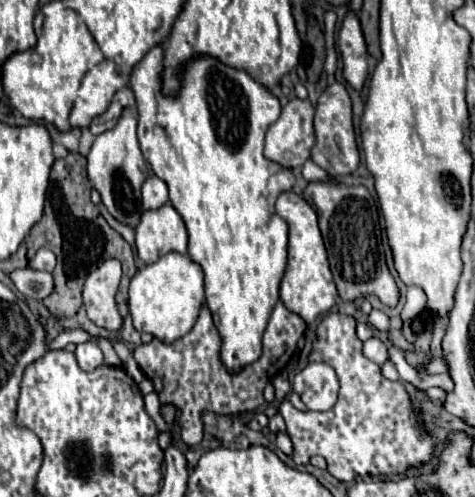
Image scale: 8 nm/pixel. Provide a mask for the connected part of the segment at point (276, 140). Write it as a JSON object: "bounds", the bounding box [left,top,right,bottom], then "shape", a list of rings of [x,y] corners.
{"bounds":[264,99,316,167],"shape":[[[290,99],[286,103],[286,107],[282,107],[282,113],[278,117],[276,123],[272,123],[266,131],[266,141],[264,141],[264,155],[274,161],[280,163],[282,167],[302,167],[306,159],[310,159],[312,147],[316,143],[316,133],[314,133],[314,107],[310,105],[310,101],[302,101],[302,99]]]}

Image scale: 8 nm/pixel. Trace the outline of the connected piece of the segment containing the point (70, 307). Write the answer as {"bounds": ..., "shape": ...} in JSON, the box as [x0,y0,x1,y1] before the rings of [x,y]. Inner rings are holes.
{"bounds":[26,153,136,319],"shape":[[[68,153],[68,157],[56,159],[50,173],[50,187],[46,193],[44,215],[26,235],[28,257],[32,257],[40,247],[48,247],[58,257],[56,269],[52,273],[56,281],[56,289],[50,297],[44,299],[44,305],[56,319],[76,315],[76,311],[82,305],[82,285],[88,271],[94,269],[98,263],[102,263],[106,257],[118,257],[122,261],[122,271],[124,271],[122,297],[116,297],[118,303],[128,301],[128,283],[136,273],[132,247],[122,239],[120,233],[116,233],[106,223],[106,219],[96,209],[96,205],[90,201],[90,191],[92,185],[86,175],[86,159],[80,153]]]}

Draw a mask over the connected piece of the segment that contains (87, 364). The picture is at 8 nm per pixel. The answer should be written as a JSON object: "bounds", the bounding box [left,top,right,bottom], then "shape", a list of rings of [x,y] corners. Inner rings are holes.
{"bounds":[74,341,104,371],"shape":[[[94,341],[76,345],[76,351],[74,353],[76,353],[76,359],[78,359],[80,369],[84,369],[84,371],[94,371],[96,367],[104,365],[104,355],[102,355],[100,347]]]}

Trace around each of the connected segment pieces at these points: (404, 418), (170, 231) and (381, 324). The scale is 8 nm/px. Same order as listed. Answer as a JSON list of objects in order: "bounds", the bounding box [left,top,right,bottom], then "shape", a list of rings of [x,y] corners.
[{"bounds":[279,313,432,481],"shape":[[[328,313],[316,329],[316,339],[308,355],[310,361],[328,363],[336,371],[340,379],[336,407],[326,413],[302,412],[288,399],[279,406],[286,433],[290,433],[294,443],[294,463],[308,465],[310,457],[322,455],[328,461],[328,471],[340,481],[352,481],[358,475],[404,473],[410,465],[426,463],[432,453],[432,441],[420,429],[404,385],[384,379],[380,365],[364,357],[356,325],[358,321],[352,315]]]},{"bounds":[136,203,186,263],"shape":[[[170,203],[142,213],[136,227],[136,249],[146,263],[156,261],[162,253],[170,253],[170,249],[186,253],[186,227]]]},{"bounds":[368,309,390,331],"shape":[[[374,309],[374,311],[368,315],[368,321],[370,321],[378,331],[388,331],[388,327],[390,327],[388,315],[386,315],[384,311],[378,311],[378,309]]]}]

